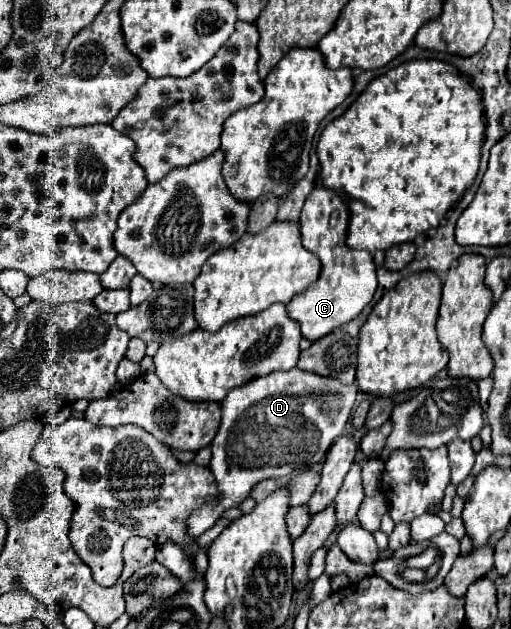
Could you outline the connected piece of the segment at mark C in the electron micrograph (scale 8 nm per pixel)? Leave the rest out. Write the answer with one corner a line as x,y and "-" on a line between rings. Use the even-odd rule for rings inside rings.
315,188
307,196
299,218
301,242
309,252
319,256
321,274
313,286
305,288
301,294
295,294
285,308
289,318
293,318
301,326
303,338
311,342
327,336
331,330
357,318
359,312
371,302
377,290
377,274
375,274
373,258
369,252
355,252
345,244
347,226
349,226
349,210
335,192
325,188
-
333,210
339,212
339,222
331,230
329,218

